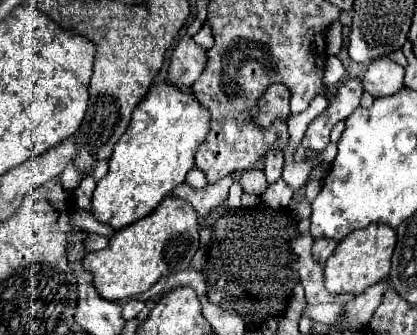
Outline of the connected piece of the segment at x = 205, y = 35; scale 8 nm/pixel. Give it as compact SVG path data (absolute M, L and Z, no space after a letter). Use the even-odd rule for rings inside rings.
M204 22L204 26L202 26L202 30L194 36L194 42L198 44L198 46L202 46L202 48L206 48L206 50L210 50L212 46L214 46L214 38L212 38L212 30L210 30L210 26L208 26L208 22Z

